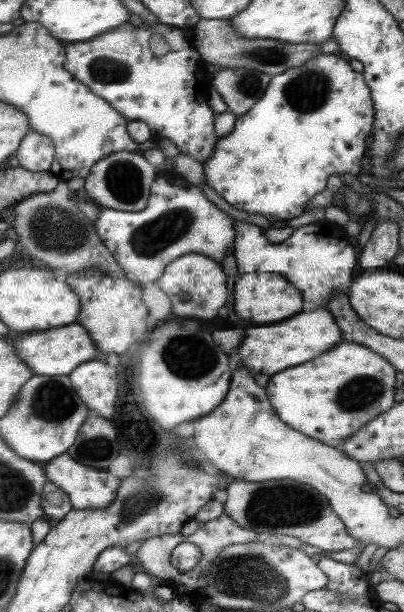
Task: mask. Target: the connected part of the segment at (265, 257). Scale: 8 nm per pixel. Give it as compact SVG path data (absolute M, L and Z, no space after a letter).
M323 221L294 229L292 236L280 244L271 243L264 235L262 227L238 222L234 255L238 274L265 272L281 275L301 291L311 309L326 308L328 299L336 291L349 294L358 264L350 236L343 231L343 227Z

